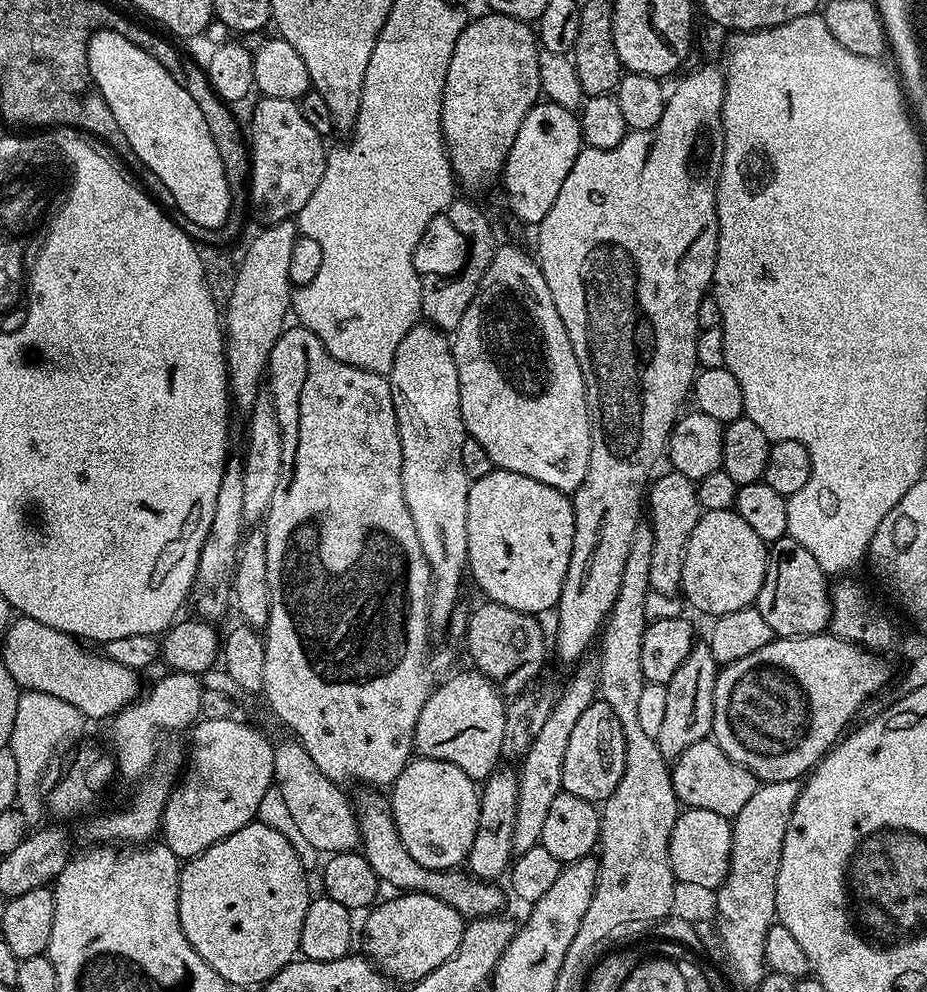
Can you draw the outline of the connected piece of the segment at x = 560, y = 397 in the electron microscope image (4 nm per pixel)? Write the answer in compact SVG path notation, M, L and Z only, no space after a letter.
M508 244L497 247L494 258L470 302L466 306L466 314L462 314L460 325L454 329L452 357L458 366L458 390L462 406L462 422L464 431L471 439L476 440L490 454L493 465L505 468L514 474L526 474L526 478L534 478L559 492L574 494L578 486L586 478L586 470L590 466L590 450L592 449L592 416L588 412L588 395L582 378L582 370L578 366L578 358L574 354L574 346L566 334L566 326L562 326L562 318L558 318L558 310L554 306L554 298L550 298L550 286L546 286L546 278L542 274L539 263L531 255L528 256L520 248Z

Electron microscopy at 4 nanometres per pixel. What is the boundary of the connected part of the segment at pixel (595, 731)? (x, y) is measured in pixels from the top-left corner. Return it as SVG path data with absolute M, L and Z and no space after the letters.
M599 698L574 722L570 743L566 746L566 758L562 758L561 789L578 798L602 802L612 793L624 773L626 742L622 734L622 722L608 703Z

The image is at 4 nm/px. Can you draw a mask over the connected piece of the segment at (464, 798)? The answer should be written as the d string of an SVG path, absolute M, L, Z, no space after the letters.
M409 759L408 765L398 774L396 781L390 785L390 803L392 817L398 826L398 834L402 838L402 846L414 858L414 862L422 862L427 868L455 869L468 859L468 851L474 846L476 832L480 828L480 801L477 781L471 780L458 766L441 760Z

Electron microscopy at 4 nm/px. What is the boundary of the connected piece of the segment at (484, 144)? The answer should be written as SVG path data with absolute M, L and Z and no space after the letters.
M489 11L464 25L446 70L440 126L452 174L468 188L480 188L499 177L522 118L541 99L538 36L531 23Z

